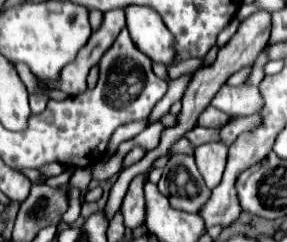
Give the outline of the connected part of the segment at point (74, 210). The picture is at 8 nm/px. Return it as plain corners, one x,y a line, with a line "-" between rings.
70,189
68,197
70,197
70,207
68,207
68,211
62,215
62,221
68,223
68,225
72,225
72,223
80,217
80,191
78,191
78,189

